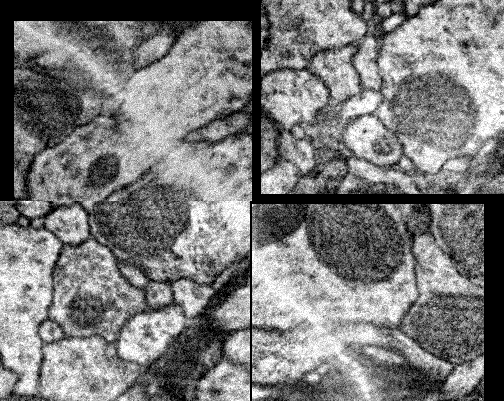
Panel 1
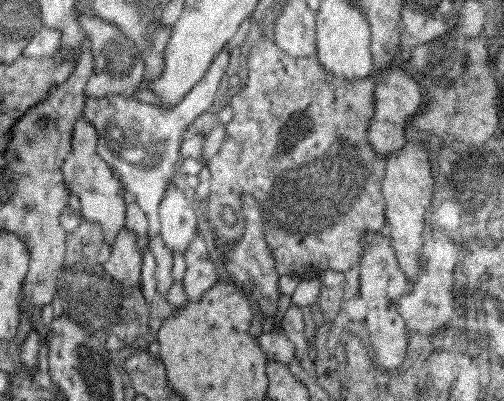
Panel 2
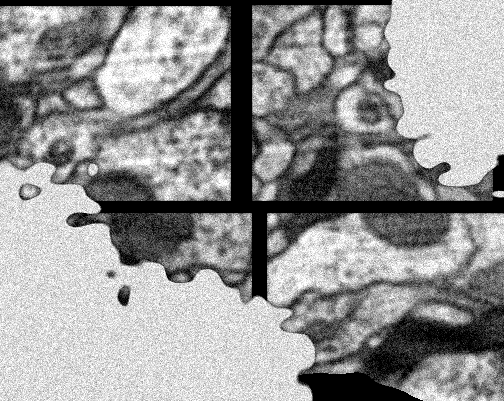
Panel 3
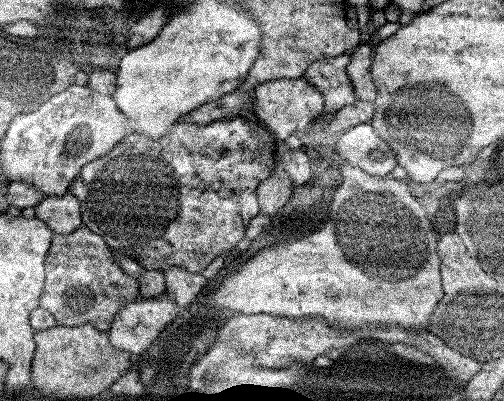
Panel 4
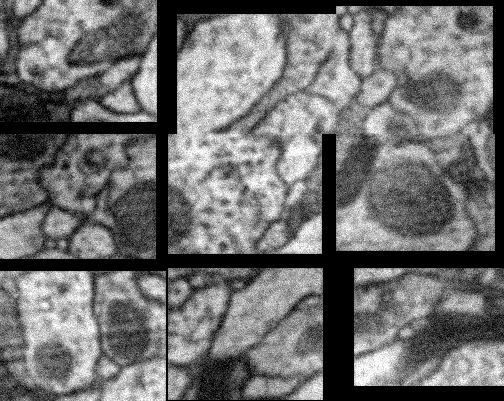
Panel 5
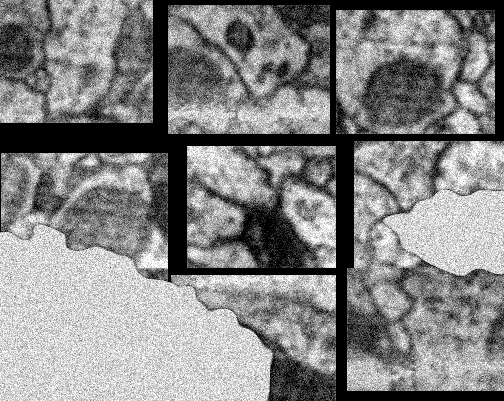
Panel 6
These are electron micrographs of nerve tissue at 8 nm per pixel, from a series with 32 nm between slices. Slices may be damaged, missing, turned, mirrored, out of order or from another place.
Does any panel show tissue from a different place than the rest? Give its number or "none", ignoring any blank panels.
2

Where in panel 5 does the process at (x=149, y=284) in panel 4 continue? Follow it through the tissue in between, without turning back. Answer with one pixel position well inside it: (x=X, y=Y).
(x=179, y=290)

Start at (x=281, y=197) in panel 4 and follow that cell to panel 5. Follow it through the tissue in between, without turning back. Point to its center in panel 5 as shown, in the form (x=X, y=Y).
(x=300, y=154)

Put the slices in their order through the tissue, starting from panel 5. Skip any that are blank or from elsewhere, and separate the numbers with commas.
5, 3, 6, 1, 4

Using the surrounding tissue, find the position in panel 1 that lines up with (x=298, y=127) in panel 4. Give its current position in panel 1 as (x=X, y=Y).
(x=302, y=117)

